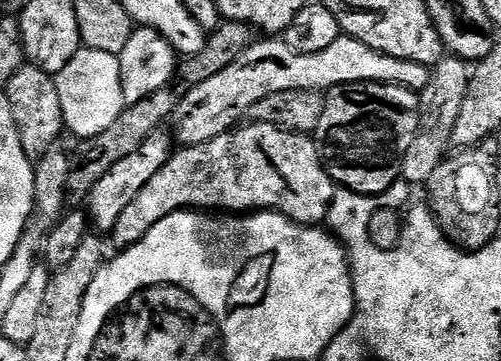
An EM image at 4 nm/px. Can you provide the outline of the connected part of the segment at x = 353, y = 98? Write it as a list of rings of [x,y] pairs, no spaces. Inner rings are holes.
[[[344,83],[326,92],[323,101],[323,112],[313,138],[323,158],[323,168],[329,177],[340,188],[354,191],[356,195],[370,197],[383,195],[401,179],[403,154],[419,128],[419,97],[416,92],[384,83]]]

